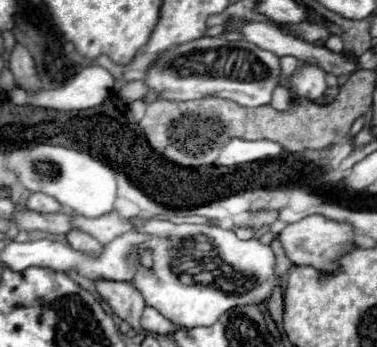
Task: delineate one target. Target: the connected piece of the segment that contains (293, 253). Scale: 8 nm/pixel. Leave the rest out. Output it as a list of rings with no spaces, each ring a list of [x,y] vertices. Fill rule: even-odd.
[[[311,215],[311,217],[297,221],[297,223],[291,223],[277,237],[279,237],[287,257],[295,265],[311,265],[319,271],[335,271],[337,269],[335,259],[339,259],[343,253],[347,253],[355,247],[351,227],[337,223],[337,221],[331,221],[323,215]]]

